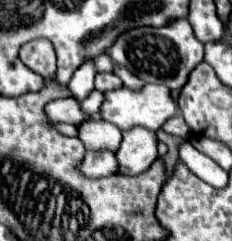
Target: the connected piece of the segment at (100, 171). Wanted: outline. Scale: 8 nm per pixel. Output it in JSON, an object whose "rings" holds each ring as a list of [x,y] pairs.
{"rings":[[[108,150],[86,152],[78,170],[86,178],[102,178],[102,176],[116,174],[116,156],[114,152],[108,152]]]}

